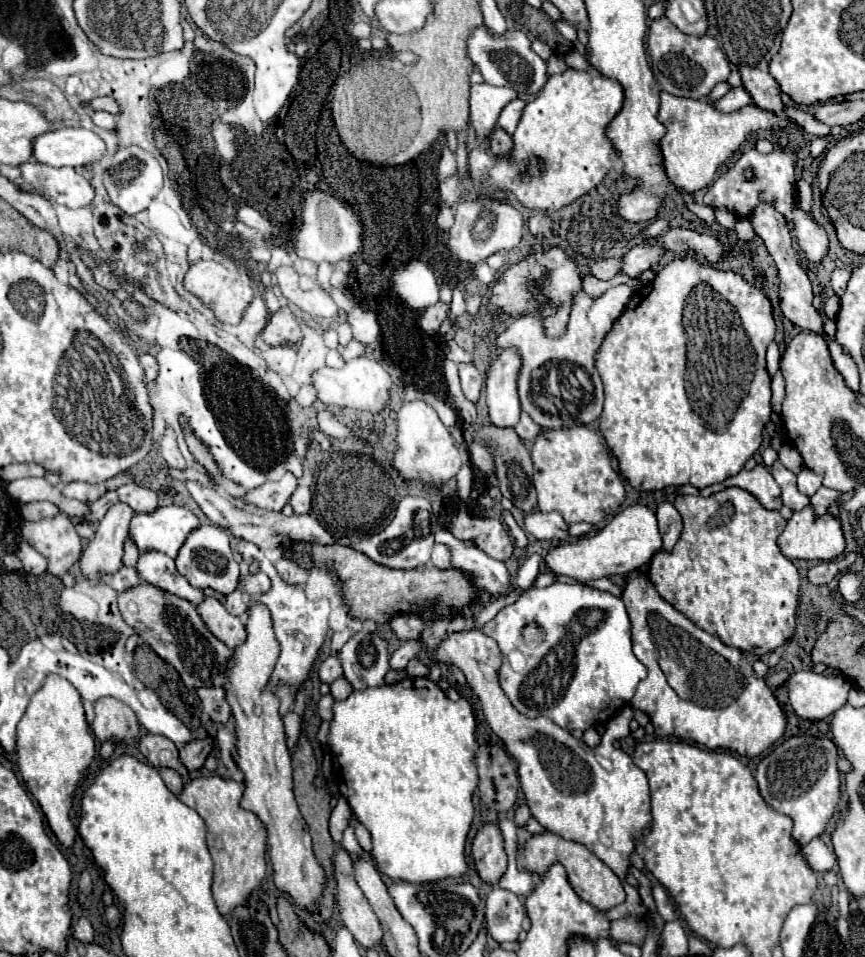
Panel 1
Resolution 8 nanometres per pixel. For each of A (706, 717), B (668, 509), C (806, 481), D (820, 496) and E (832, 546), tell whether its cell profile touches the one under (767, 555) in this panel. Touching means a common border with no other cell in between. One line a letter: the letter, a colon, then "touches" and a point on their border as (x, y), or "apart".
A: touches (689, 617)
B: touches (681, 531)
C: apart
D: apart
E: touches (778, 546)

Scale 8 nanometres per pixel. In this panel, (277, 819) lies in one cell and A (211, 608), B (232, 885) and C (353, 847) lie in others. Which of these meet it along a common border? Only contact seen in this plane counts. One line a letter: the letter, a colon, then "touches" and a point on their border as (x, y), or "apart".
A: touches (244, 638)
B: touches (259, 822)
C: apart

